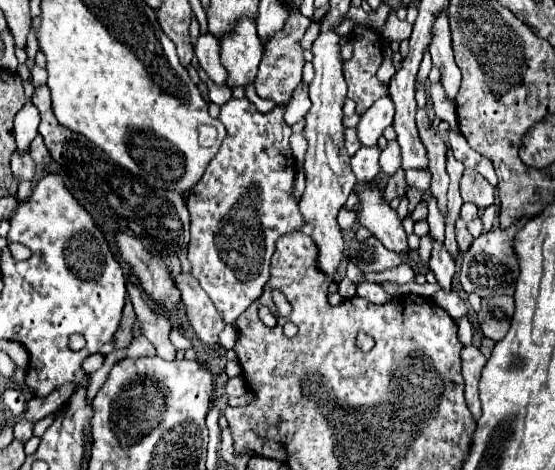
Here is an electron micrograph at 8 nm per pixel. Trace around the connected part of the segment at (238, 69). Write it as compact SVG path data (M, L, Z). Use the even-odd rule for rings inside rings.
M240 19L236 31L220 41L220 63L228 71L226 85L234 89L254 83L260 59L262 43L256 35L256 23Z

